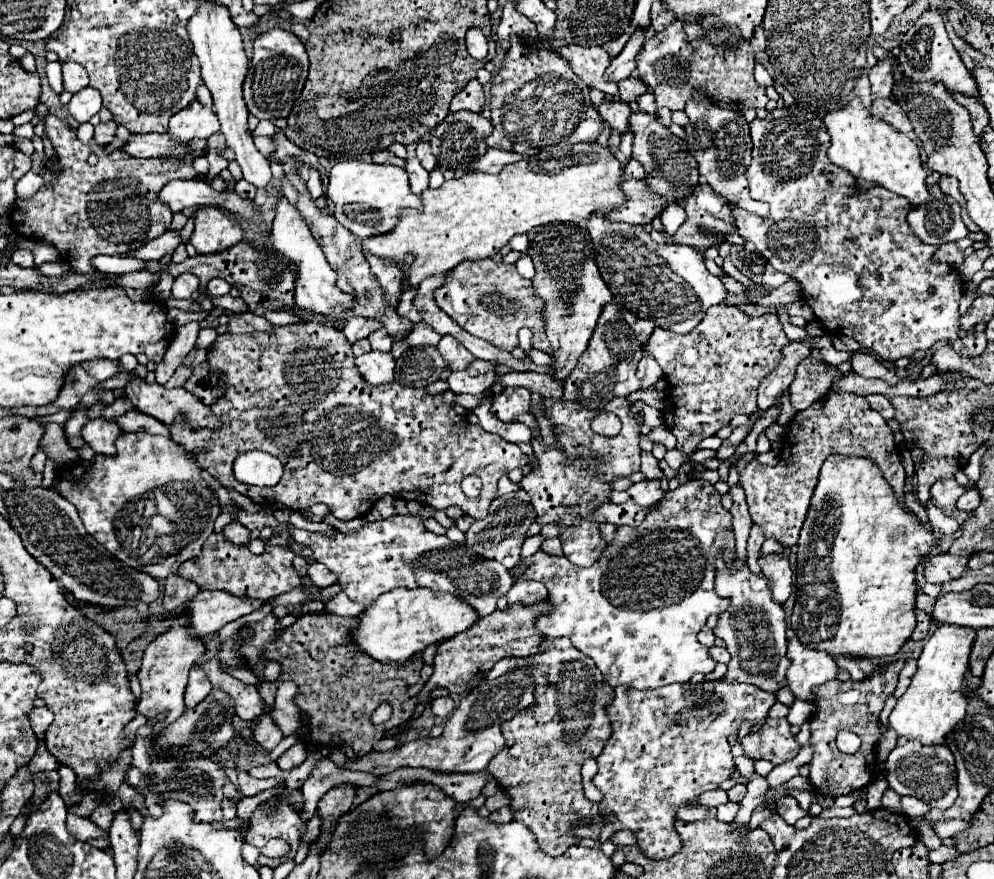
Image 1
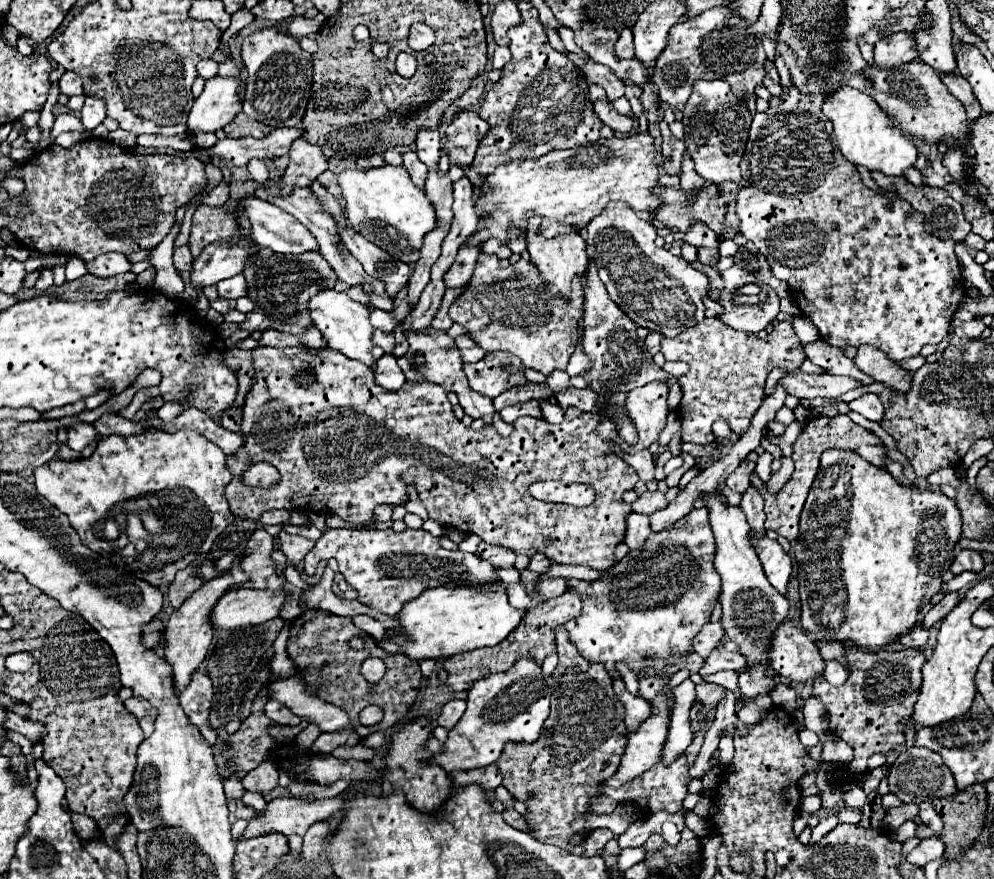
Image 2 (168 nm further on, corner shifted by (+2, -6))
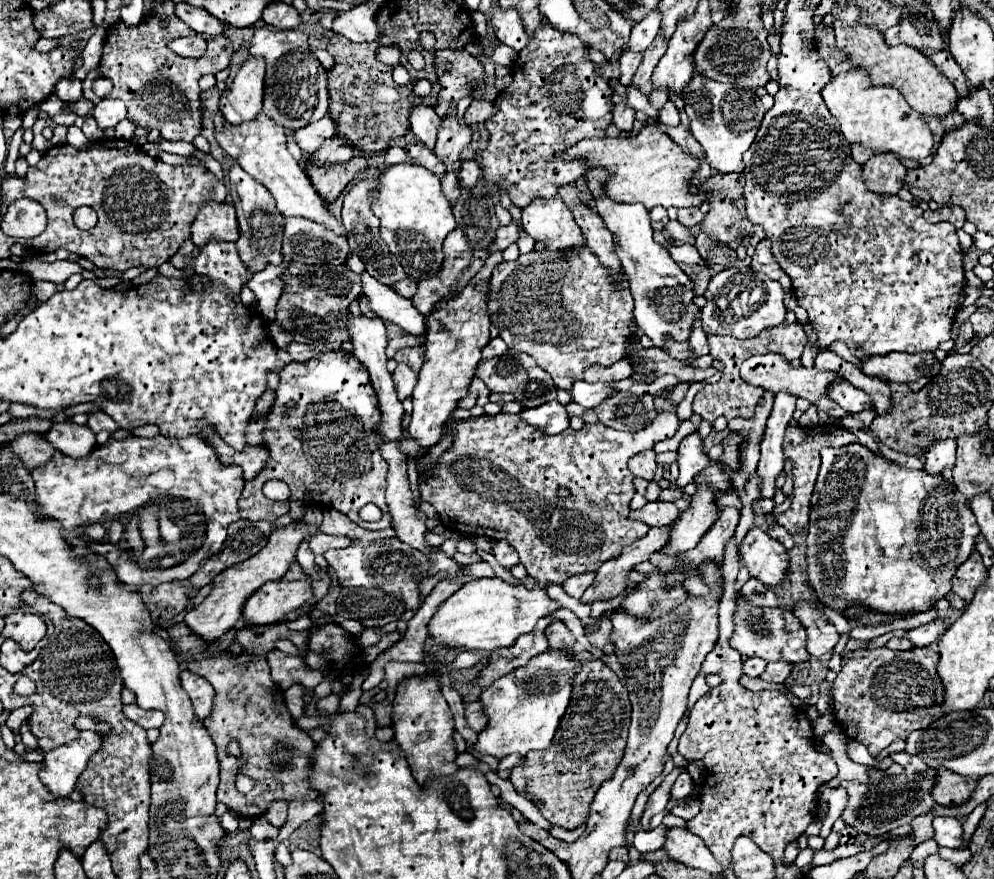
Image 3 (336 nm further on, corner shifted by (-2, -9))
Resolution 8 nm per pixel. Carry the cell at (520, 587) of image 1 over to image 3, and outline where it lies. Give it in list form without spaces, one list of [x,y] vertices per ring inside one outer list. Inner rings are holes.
[[[594,572],[592,574],[578,574],[578,576],[570,576],[568,578],[568,582],[564,582],[562,584],[562,588],[564,588],[564,592],[568,594],[568,596],[572,596],[572,598],[580,598],[582,594],[584,594],[584,590],[594,582]]]

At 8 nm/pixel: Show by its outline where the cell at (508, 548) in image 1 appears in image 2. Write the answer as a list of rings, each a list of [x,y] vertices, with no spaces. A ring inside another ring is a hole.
[[[480,543],[480,549],[478,549],[478,555],[486,561],[490,561],[494,567],[502,567],[502,569],[510,569],[514,567],[514,559],[516,559],[516,553],[506,549],[506,547],[498,547],[498,545],[488,545],[488,543]]]

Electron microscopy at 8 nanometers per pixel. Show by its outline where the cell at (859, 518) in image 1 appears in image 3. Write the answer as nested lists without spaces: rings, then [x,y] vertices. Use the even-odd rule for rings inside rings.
[[[858,442],[844,448],[824,448],[806,538],[808,584],[820,604],[840,614],[852,604],[882,612],[888,618],[928,612],[950,592],[950,580],[972,554],[978,532],[972,510],[964,506],[964,496],[946,478],[900,468]]]

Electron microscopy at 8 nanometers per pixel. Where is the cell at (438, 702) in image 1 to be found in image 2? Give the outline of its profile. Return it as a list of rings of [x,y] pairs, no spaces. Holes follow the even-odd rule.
[[[456,699],[456,701],[446,703],[444,709],[442,709],[442,715],[438,717],[438,725],[442,725],[444,729],[452,729],[460,721],[464,711],[466,711],[466,701],[464,699]]]

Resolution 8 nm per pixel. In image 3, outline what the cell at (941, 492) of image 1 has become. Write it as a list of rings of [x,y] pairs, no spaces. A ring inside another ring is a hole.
[[[938,442],[926,454],[926,472],[932,476],[940,476],[946,468],[956,462],[956,442]]]

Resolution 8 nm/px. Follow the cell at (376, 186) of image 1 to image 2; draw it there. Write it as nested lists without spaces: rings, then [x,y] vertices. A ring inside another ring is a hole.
[[[382,165],[368,171],[344,169],[340,173],[340,187],[346,201],[346,219],[356,231],[408,265],[420,259],[424,235],[436,229],[436,211],[424,191],[412,183],[402,165]]]

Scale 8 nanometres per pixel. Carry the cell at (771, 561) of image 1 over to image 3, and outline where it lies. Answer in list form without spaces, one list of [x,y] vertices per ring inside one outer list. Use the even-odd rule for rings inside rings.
[[[750,528],[740,544],[750,576],[758,578],[766,586],[780,586],[788,578],[790,556],[782,542],[770,538],[762,528]]]

